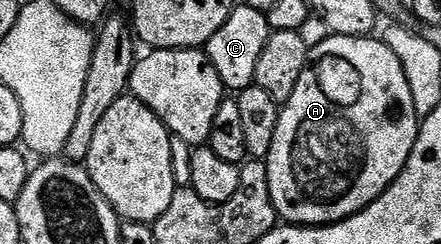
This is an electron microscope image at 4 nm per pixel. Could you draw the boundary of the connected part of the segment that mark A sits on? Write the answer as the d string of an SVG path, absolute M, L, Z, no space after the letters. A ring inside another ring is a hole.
M370 35L367 37L338 37L326 36L326 41L314 44L309 51L309 63L305 66L303 75L299 75L299 84L295 87L291 99L287 99L285 105L280 106L281 114L279 123L275 127L275 139L271 143L271 151L267 158L269 167L269 190L273 206L278 218L290 225L303 225L306 227L324 227L333 225L336 221L346 221L356 213L362 211L377 200L389 185L403 171L407 159L417 142L417 130L419 128L419 116L415 105L412 103L411 89L408 87L407 76L404 74L403 63L396 58L395 52L385 45L381 39Z

